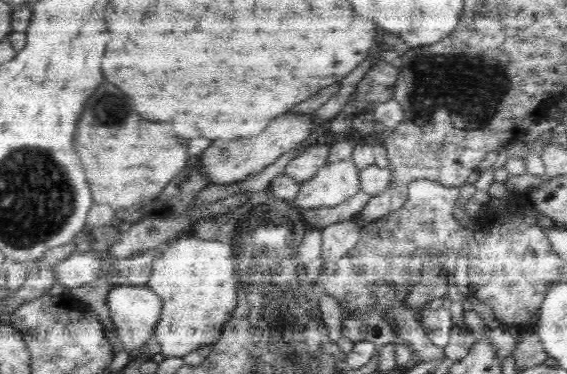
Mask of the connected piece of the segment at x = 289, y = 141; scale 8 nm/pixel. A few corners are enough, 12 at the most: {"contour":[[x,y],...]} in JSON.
{"contour":[[314,114],[275,118],[257,138],[215,140],[210,185],[231,186],[316,135]]}

